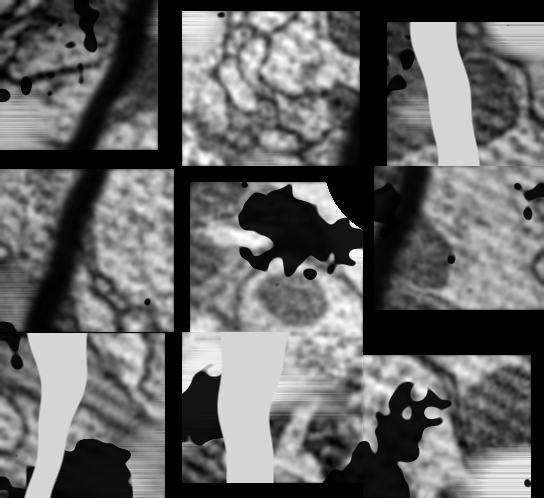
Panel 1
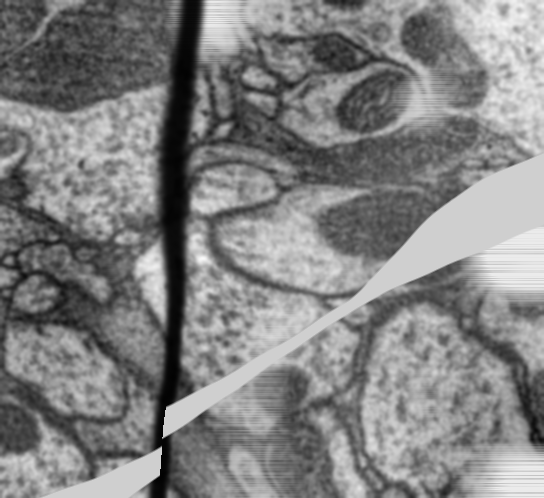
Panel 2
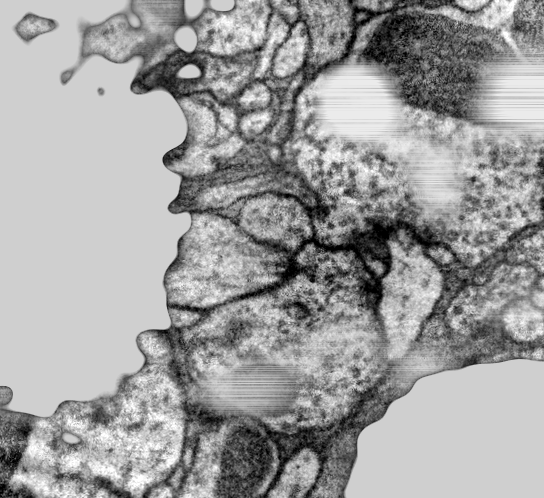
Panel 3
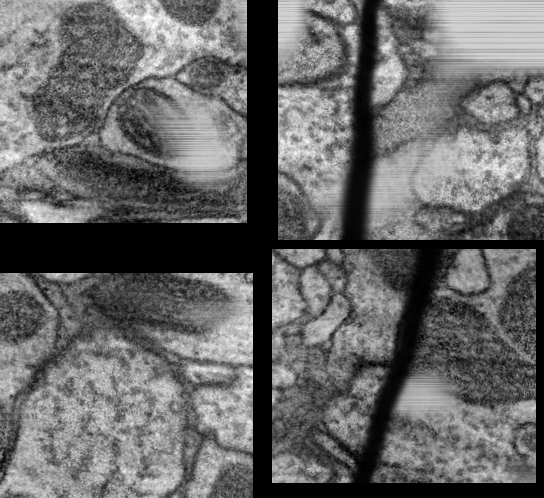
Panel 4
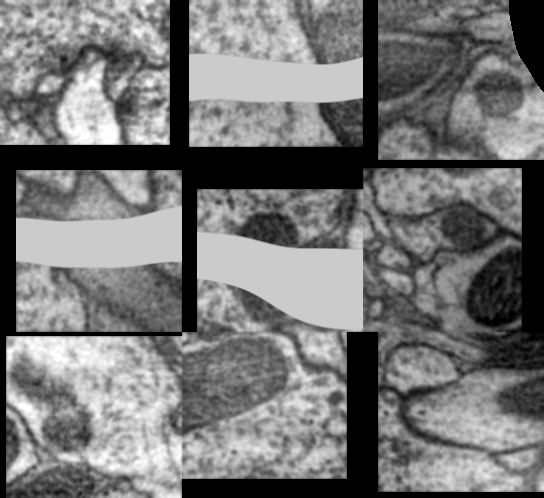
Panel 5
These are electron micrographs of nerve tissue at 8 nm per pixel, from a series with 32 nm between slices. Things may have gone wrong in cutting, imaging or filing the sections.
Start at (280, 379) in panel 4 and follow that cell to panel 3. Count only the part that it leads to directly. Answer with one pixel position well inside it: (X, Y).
(257, 95)

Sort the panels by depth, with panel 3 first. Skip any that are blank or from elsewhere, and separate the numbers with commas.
3, 5, 2, 1, 4

